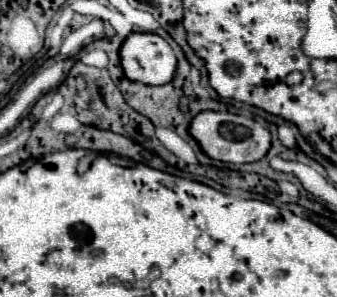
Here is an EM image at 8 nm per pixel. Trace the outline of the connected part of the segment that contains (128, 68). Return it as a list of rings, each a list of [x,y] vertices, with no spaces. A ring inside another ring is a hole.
[[[132,33],[122,49],[120,59],[130,81],[146,85],[166,85],[176,73],[174,49],[156,33]]]

